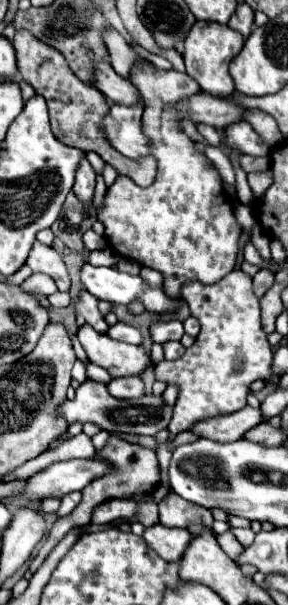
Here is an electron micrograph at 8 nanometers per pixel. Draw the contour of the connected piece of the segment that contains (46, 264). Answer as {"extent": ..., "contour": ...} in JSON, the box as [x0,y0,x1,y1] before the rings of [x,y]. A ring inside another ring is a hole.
{"extent":[25,242,71,292],"contour":[[[35,242],[25,264],[33,272],[43,272],[43,274],[51,276],[61,292],[67,292],[69,290],[71,282],[69,282],[69,274],[67,274],[65,262],[63,262],[61,254],[57,250],[53,250],[51,246],[45,246],[41,242]]]}

